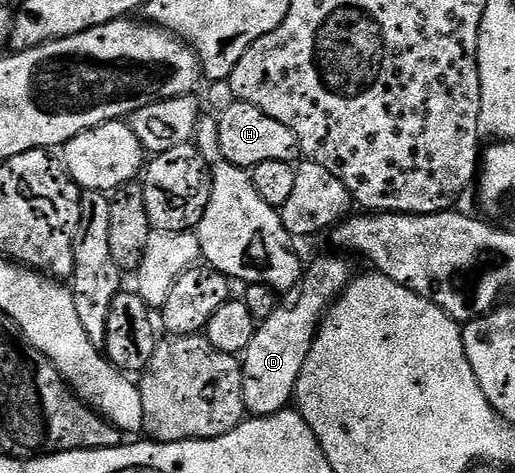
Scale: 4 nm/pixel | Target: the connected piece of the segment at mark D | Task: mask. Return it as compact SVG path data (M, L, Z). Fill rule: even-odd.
M335 257L339 258L319 258L312 266L310 263L304 269L301 289L294 295L295 302L288 306L287 303L280 304L273 316L262 319L256 325L253 340L249 340L249 348L241 356L243 399L248 415L268 418L270 414L288 409L294 399L295 385L301 376L301 368L305 368L305 360L315 342L319 323L353 277L350 264L343 259L346 257Z

